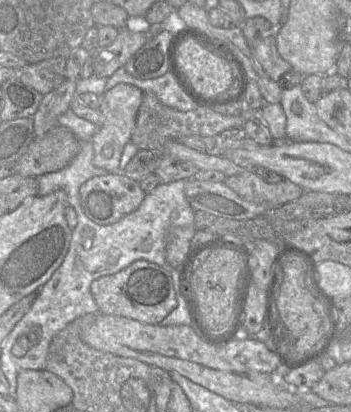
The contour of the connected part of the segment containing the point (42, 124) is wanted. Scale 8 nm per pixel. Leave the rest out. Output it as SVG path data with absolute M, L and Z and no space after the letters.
M65 80L60 86L43 96L33 118L34 138L42 137L58 125L58 118L65 113L76 96L76 81Z

